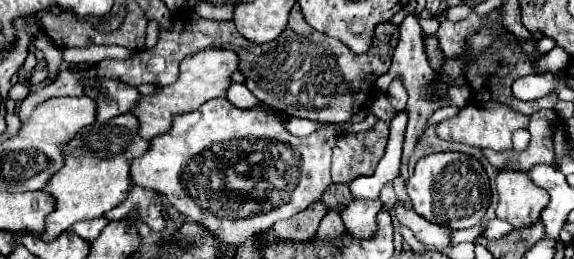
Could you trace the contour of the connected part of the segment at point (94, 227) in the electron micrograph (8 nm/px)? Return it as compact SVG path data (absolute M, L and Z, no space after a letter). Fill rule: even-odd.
M99 216L99 218L93 218L93 220L75 222L73 232L77 232L83 240L91 242L91 240L95 240L95 238L101 234L101 230L103 230L107 224L109 224L109 220L107 220L105 216Z

